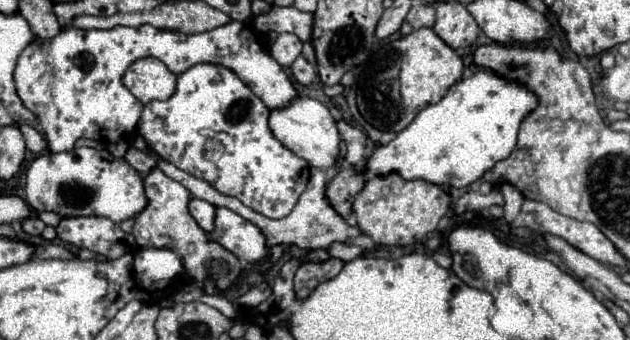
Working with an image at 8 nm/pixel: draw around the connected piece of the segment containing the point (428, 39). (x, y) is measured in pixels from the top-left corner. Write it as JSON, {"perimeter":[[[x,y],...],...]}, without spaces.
{"perimeter":[[[419,28],[413,30],[409,36],[393,42],[397,50],[403,50],[400,56],[400,70],[397,74],[399,80],[399,97],[403,98],[403,118],[401,126],[407,126],[419,110],[423,110],[429,104],[435,104],[435,100],[443,98],[443,94],[461,80],[463,76],[463,60],[459,54],[447,46],[431,28]]]}

